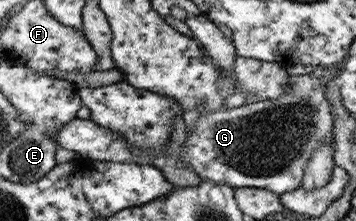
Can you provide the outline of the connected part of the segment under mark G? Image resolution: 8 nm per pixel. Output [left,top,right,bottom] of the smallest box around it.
[181,74,334,195]

